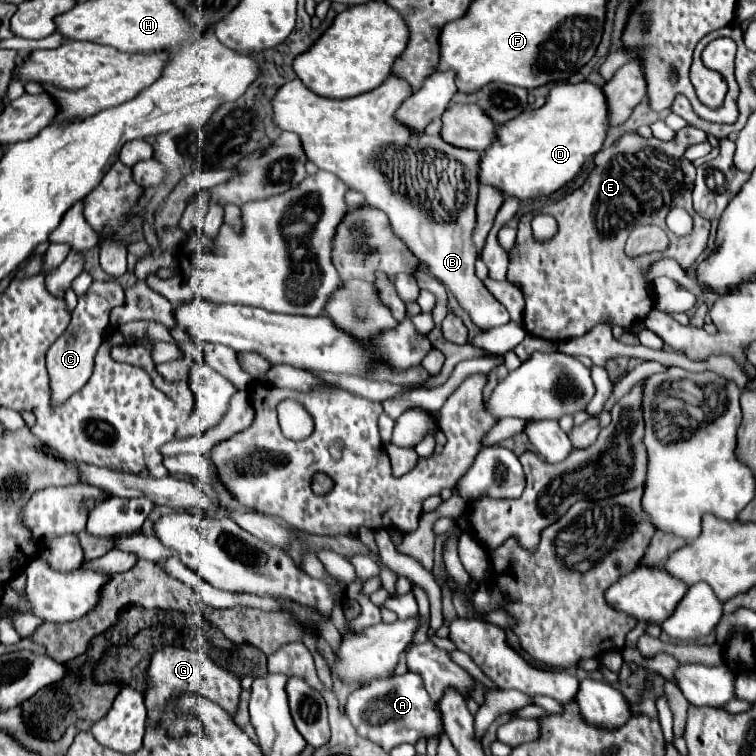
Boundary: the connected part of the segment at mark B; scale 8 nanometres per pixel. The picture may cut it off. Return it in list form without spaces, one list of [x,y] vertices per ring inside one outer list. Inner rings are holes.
[[[394,74],[376,90],[344,100],[322,98],[296,78],[284,84],[278,96],[274,96],[274,122],[282,130],[298,132],[310,162],[320,170],[336,174],[348,188],[362,192],[372,208],[386,212],[398,238],[418,260],[428,264],[430,274],[456,296],[480,330],[508,324],[510,316],[506,308],[490,296],[482,280],[474,274],[478,252],[472,244],[472,232],[476,228],[480,152],[456,148],[444,142],[442,136],[412,132],[396,120],[398,106],[410,94],[412,86]],[[388,146],[390,170],[380,160]],[[450,168],[456,168],[452,176]]]

